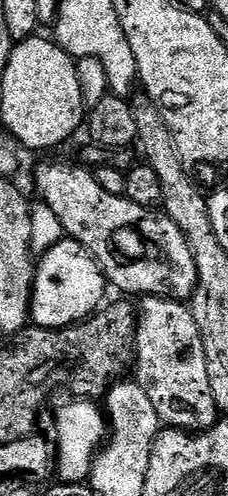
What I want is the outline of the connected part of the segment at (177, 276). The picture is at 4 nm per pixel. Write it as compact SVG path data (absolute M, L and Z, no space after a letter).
M46 163L34 175L34 187L47 209L60 221L63 232L80 244L97 261L111 288L119 287L130 295L156 295L160 299L189 300L198 283L196 261L188 249L188 241L178 226L157 210L141 207L120 195L104 193L94 171L85 166L65 167L62 163Z

